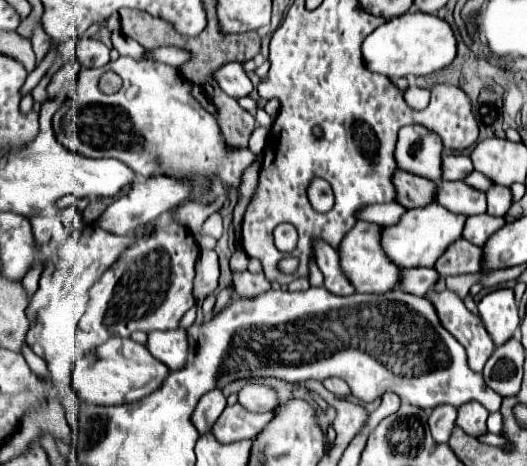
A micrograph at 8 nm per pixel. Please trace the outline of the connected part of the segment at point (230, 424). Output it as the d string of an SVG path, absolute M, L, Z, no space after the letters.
M238 403L226 407L218 417L212 435L218 441L238 441L238 439L254 439L264 427L266 421L272 419L272 413L250 413L242 409Z

